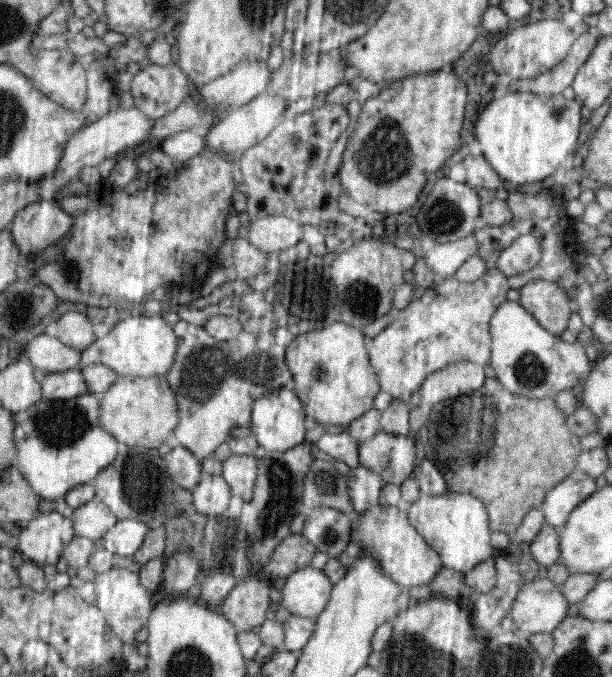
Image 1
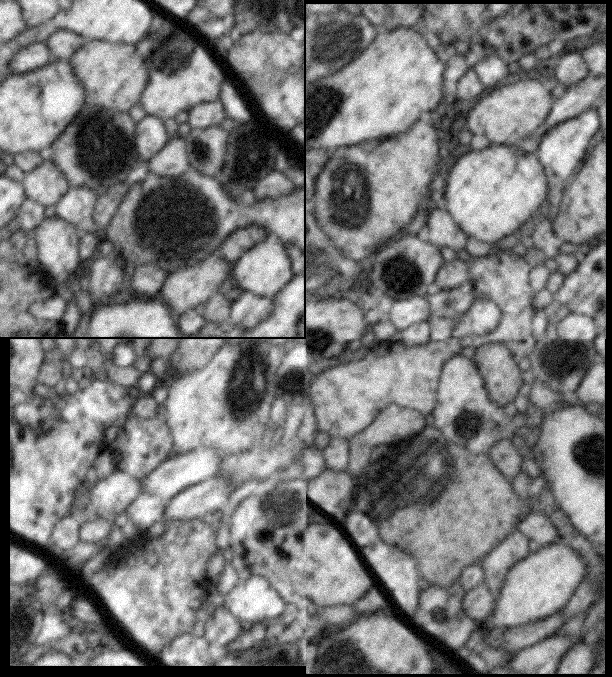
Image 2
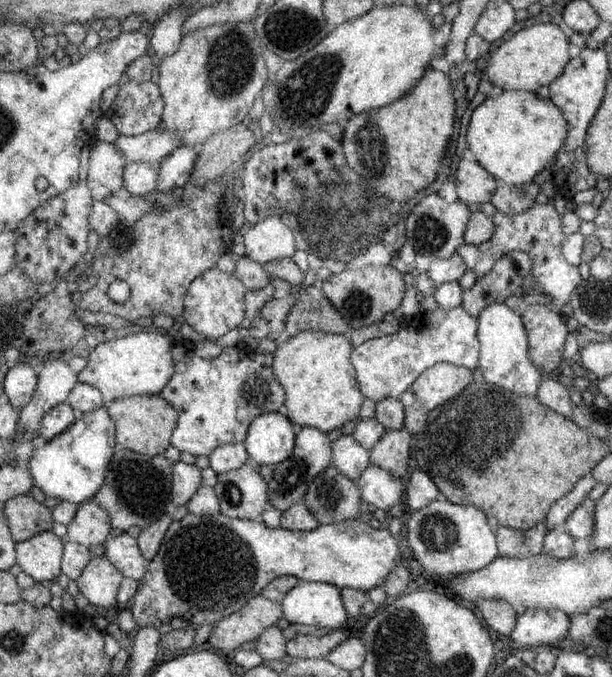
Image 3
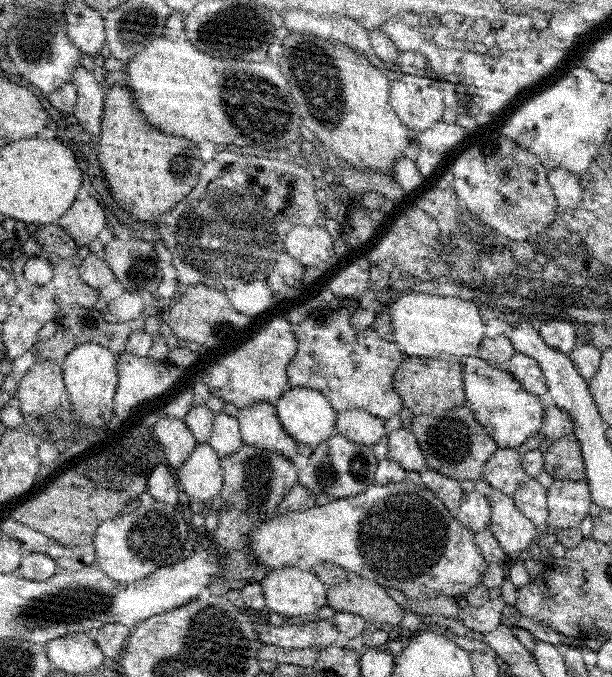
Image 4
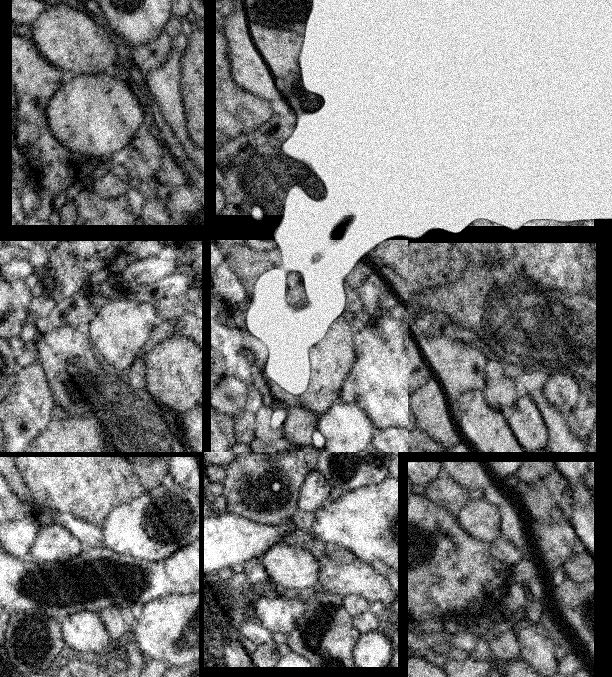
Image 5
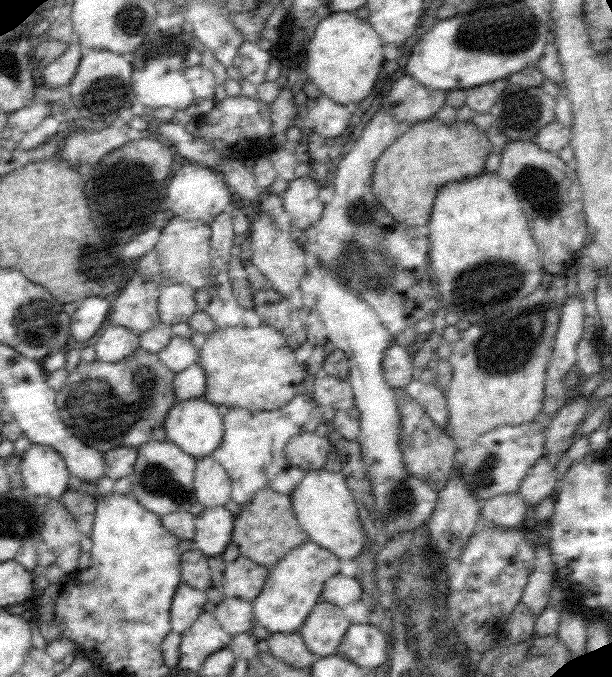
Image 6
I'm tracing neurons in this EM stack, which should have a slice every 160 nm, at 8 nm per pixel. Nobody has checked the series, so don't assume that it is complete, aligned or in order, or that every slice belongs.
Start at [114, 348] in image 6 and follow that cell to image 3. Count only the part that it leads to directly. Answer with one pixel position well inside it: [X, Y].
[377, 487]

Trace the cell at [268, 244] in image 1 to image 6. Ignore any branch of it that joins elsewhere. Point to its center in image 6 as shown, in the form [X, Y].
[396, 363]

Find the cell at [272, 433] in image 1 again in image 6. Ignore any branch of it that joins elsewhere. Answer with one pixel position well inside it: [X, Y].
[193, 424]

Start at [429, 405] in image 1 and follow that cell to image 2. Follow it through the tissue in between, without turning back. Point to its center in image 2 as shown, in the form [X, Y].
[395, 423]

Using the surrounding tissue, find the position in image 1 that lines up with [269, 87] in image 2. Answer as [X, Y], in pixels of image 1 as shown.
[330, 376]

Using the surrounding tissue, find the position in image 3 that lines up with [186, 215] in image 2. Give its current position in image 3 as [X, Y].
[223, 557]

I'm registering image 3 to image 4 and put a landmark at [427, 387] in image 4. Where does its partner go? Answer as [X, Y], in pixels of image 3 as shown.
[154, 428]

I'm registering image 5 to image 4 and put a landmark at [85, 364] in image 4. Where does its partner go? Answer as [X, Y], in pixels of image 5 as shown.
[114, 324]

